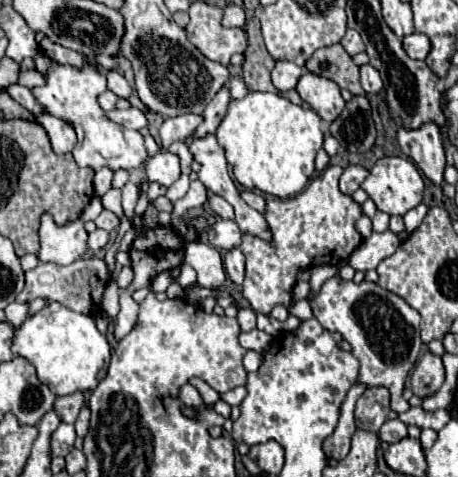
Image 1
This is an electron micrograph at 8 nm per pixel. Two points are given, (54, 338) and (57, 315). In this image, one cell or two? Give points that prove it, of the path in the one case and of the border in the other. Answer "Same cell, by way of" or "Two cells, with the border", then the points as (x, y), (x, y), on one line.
Same cell, by way of (54, 327)

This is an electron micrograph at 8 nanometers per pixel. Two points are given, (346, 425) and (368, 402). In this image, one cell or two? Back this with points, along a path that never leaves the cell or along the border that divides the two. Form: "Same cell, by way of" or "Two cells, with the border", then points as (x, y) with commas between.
Two cells, with the border (358, 428), (356, 426), (354, 410), (356, 407), (356, 402), (359, 400), (359, 397), (361, 397), (361, 395), (365, 392), (366, 388)

